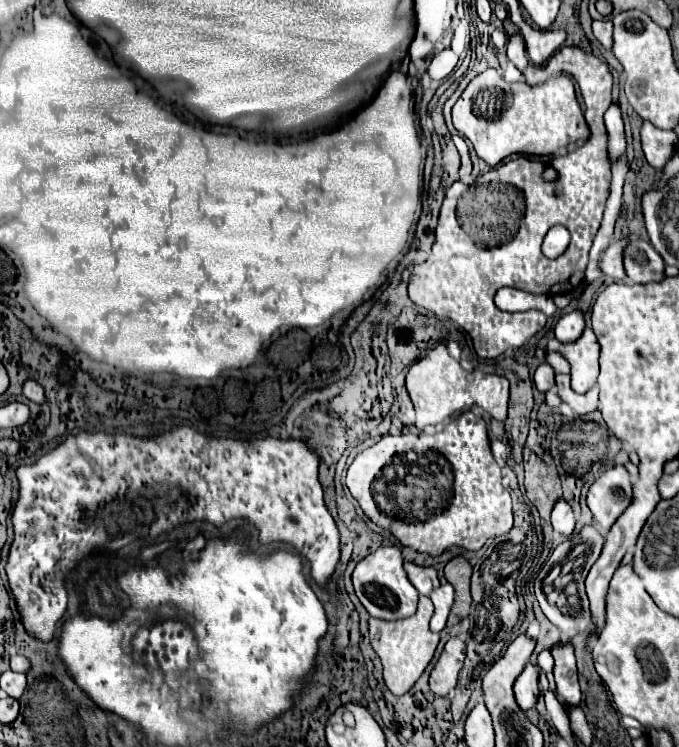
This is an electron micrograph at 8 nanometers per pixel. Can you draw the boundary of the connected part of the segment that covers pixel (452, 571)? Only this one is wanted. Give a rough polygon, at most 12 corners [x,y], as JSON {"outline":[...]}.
{"outline":[[462,556],[452,558],[444,576],[456,590],[452,614],[470,614],[472,566]]}

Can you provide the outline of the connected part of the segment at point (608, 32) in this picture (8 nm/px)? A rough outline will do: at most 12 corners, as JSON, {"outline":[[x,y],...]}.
{"outline":[[610,18],[592,24],[598,42],[610,50],[613,23]]}

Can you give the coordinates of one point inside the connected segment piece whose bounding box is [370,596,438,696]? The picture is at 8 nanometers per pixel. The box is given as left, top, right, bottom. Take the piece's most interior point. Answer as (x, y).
(406, 647)

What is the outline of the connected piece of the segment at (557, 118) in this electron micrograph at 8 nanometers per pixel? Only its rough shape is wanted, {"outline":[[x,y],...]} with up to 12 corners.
{"outline":[[564,74],[470,80],[452,122],[496,166],[590,136]]}

